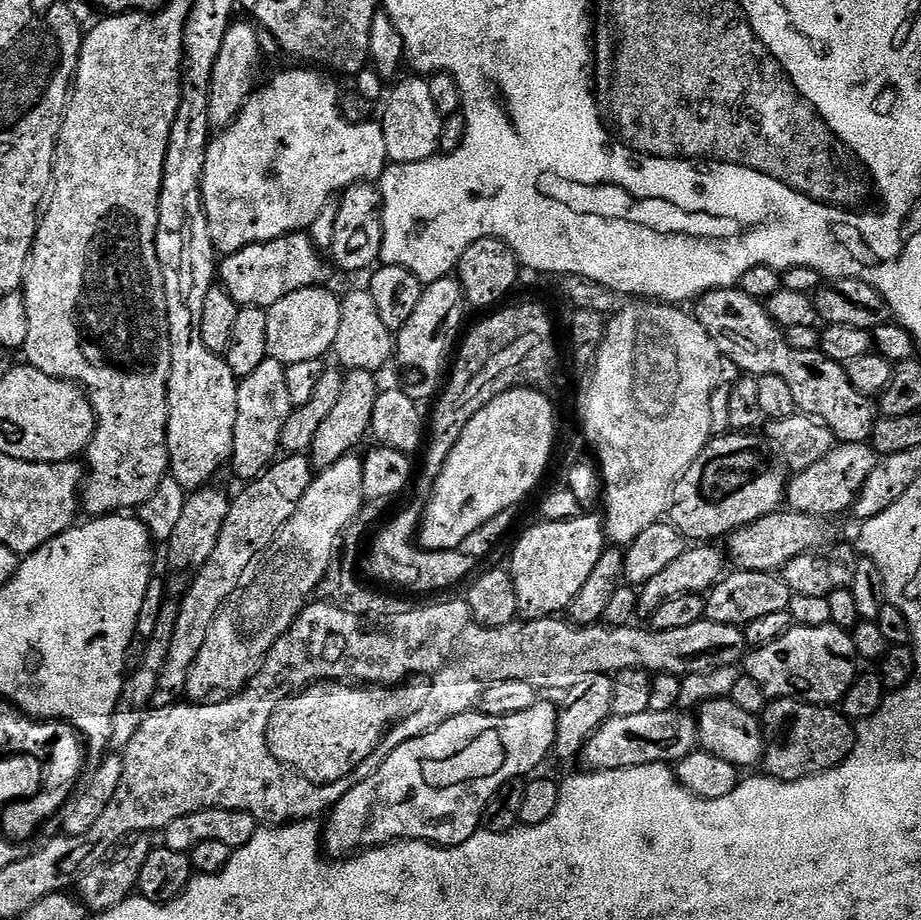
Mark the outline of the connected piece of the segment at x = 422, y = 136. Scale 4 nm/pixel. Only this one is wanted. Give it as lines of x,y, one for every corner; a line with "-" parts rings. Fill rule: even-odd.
413,76
404,82
399,81
393,92
389,93
385,103
385,110
380,125
386,143
386,152
391,163
414,164
429,161
439,151
441,130
444,117
438,114
438,108
431,97
427,79
-
402,82
402,83
401,83

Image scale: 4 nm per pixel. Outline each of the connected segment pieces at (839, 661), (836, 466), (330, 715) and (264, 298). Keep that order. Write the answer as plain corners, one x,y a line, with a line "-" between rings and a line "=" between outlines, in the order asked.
833,623
792,626
752,651
743,657
743,675
754,678
754,682
758,682
758,686
772,698
794,696
810,704
836,706
843,701
858,675
858,667
852,661
857,659
858,653
851,635
=
837,443
818,462
812,466
799,469
788,481
786,504
791,511
805,512
815,516
833,518
839,512
847,513
856,503
862,486
866,486
866,478
870,478
870,470
878,463
878,453
871,443
845,444
=
316,681
306,687
303,687
300,691
293,693
292,695
283,698
279,704
276,705
275,712
270,716
270,723
267,727
267,745
270,747
270,752
274,754
276,758
283,764
287,765
293,771
299,773
300,776
306,778
308,781
312,781
315,784
333,784
334,781
340,781
340,779
346,777
356,770
357,766
365,761
373,754
379,743
384,739
384,735
388,732
392,725
395,725
398,721
401,721
407,712
418,710
420,705
420,688
413,688
410,684
407,685
406,692
400,691
396,686
359,686
351,684
345,681
=
289,232
287,236
279,236
273,240
267,240
261,244
247,244
242,250
237,252
229,252
219,261
218,264
218,280
222,287
234,298
234,302
246,308
262,308
270,309
279,302
282,298
286,298
286,294
290,294
294,290
302,290
303,288
315,288
317,286
323,285
325,283
324,279
328,276
329,265
326,263
324,265
324,260
322,257
321,249
316,247
316,244
313,242
311,235
305,234
304,232

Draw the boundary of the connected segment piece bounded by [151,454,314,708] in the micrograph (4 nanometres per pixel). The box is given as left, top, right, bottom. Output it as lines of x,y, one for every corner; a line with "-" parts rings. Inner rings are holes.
288,454
269,464
268,468
255,480
240,497
230,503
230,514
226,514
226,526
222,526
222,534
218,534
218,546
214,546
214,554
191,577
192,585
188,588
184,600
179,601
180,613
178,622
174,622
174,638
170,638
170,654
162,666
158,684
154,690
151,707
165,708
171,704
181,703
185,695
184,687
190,674
190,666
194,666
194,658
202,651
206,642
206,634
210,634
210,626
218,614
218,610
234,594
246,566
267,550
270,542
290,522
294,510
298,510
298,502
302,502
302,494
310,486
314,469
311,459
304,454

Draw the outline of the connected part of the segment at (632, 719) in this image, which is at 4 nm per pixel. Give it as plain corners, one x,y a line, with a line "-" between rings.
676,708
646,711
642,714
609,716
608,721
582,746
584,768
593,772
618,770
643,764
675,765
682,758
697,751
700,730
697,721

